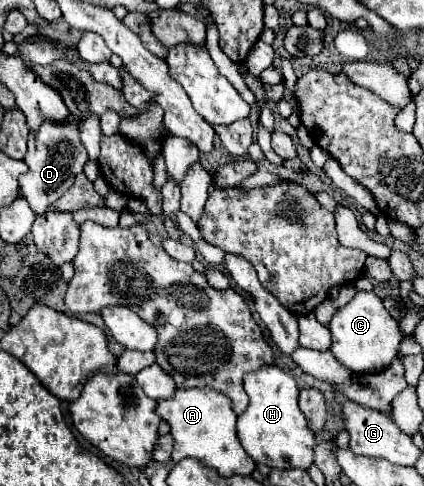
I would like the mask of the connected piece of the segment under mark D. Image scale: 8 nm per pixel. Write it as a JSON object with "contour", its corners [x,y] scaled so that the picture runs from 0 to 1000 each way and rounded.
{"contour":[[[106,245],[106,253],[97,253],[97,261],[87,270],[68,274],[68,290],[64,290],[64,315],[59,315],[59,335],[68,344],[68,356],[50,360],[45,368],[45,385],[68,418],[68,426],[87,438],[101,442],[111,438],[116,422],[130,418],[153,389],[177,372],[177,360],[196,352],[205,327],[205,311],[186,286],[186,253],[153,245],[153,253],[125,253],[116,245]]]}

